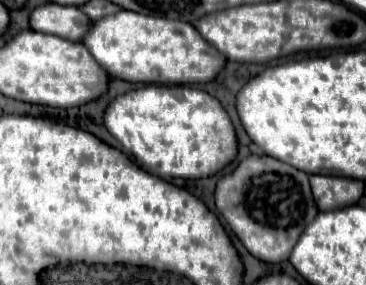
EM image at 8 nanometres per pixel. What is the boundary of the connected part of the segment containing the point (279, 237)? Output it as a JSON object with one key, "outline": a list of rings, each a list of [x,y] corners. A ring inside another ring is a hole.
{"outline":[[[248,156],[238,168],[222,176],[214,190],[216,210],[224,216],[234,236],[244,248],[262,262],[288,260],[292,244],[300,232],[314,220],[318,208],[314,204],[308,174],[270,156]]]}

